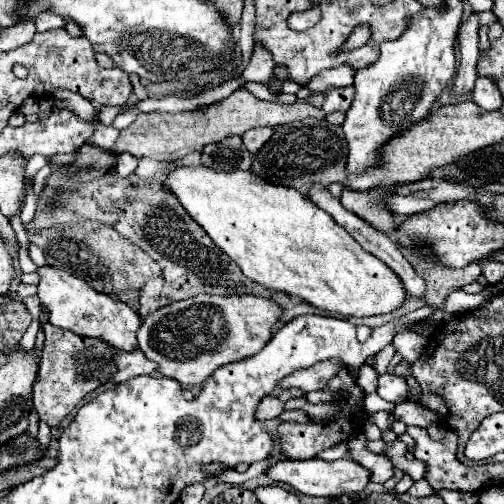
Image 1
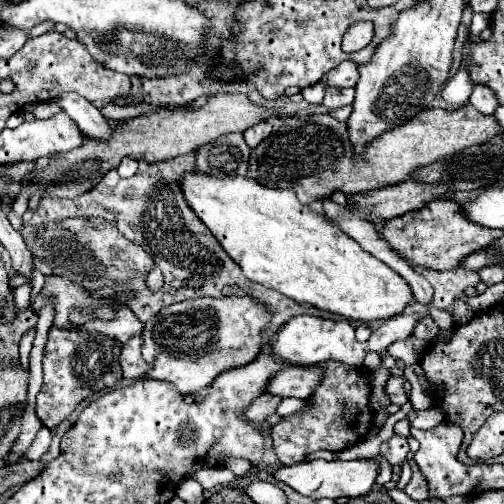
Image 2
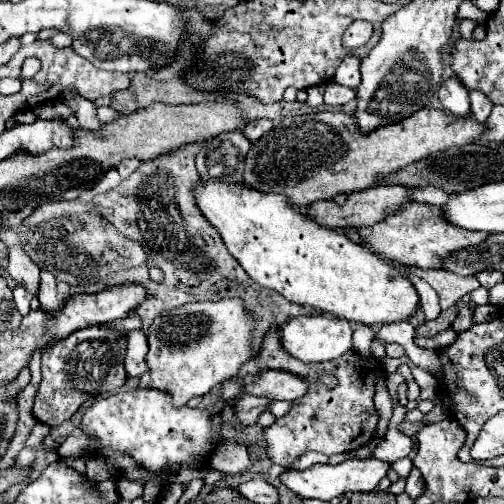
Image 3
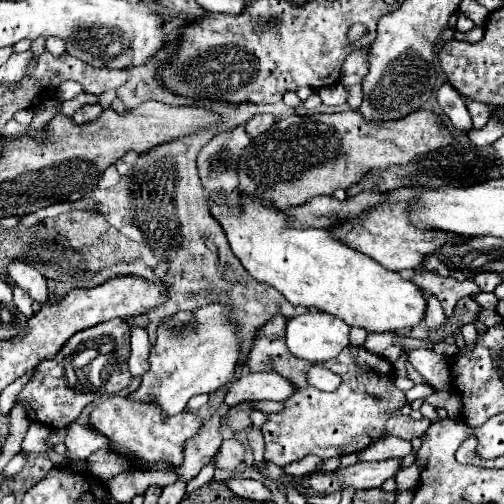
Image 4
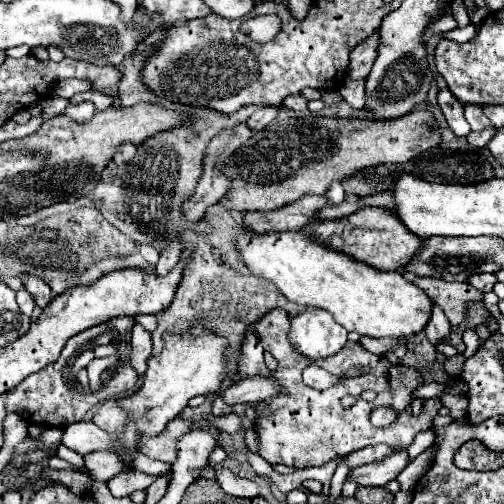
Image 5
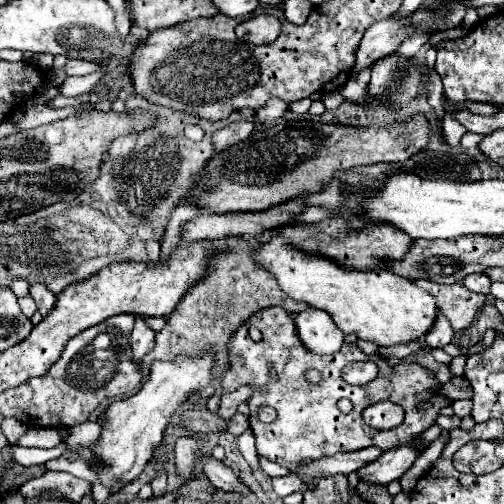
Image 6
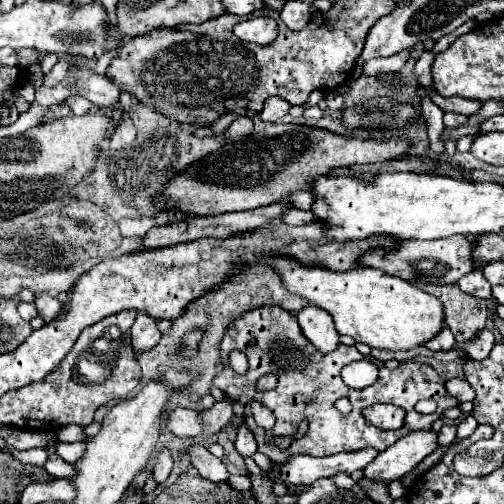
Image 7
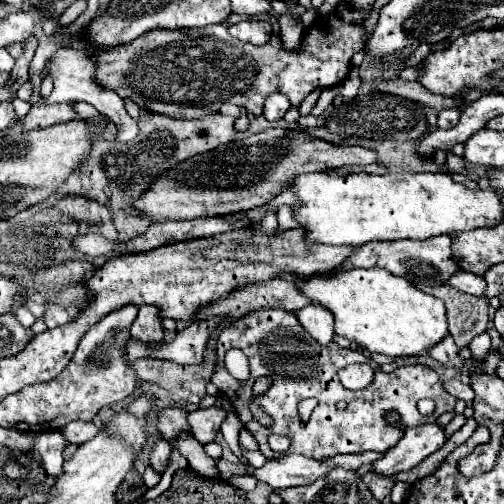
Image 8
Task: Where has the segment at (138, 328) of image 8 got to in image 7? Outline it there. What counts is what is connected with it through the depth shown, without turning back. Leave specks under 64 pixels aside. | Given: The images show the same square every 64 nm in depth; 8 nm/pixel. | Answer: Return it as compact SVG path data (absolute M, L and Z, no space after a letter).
M138 312L136 322L132 326L132 346L134 352L146 352L150 348L154 348L160 340L160 332L156 328L154 318L150 318L144 312Z

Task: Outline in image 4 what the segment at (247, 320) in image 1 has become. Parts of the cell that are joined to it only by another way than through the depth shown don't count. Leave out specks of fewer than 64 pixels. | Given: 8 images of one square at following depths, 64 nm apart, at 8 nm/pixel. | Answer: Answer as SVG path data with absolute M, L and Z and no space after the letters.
M208 304L200 306L198 310L182 310L172 316L166 316L158 328L156 328L156 342L150 352L150 370L142 376L140 388L130 394L132 400L156 400L162 406L162 414L178 414L186 408L188 400L196 394L210 394L218 388L226 386L234 380L234 368L240 360L240 334L238 334L238 322L230 316L232 306L230 304Z

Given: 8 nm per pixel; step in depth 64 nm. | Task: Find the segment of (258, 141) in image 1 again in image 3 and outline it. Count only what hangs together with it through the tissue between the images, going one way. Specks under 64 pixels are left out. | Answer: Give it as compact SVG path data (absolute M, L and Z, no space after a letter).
M260 118L260 120L252 120L252 122L248 122L246 128L244 128L242 132L244 132L244 136L246 136L250 142L256 142L256 140L260 140L260 136L268 134L270 130L272 130L272 120L268 120L268 118Z

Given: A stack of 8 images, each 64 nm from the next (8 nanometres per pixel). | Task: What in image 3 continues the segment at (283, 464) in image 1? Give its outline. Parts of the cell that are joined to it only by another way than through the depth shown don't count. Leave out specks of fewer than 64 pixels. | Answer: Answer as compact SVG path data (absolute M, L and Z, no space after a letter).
M368 458L368 460L346 460L340 464L314 464L306 470L286 470L280 480L286 484L292 492L296 492L302 498L318 498L318 500L332 500L336 496L352 494L352 492L372 492L378 482L388 474L390 464Z

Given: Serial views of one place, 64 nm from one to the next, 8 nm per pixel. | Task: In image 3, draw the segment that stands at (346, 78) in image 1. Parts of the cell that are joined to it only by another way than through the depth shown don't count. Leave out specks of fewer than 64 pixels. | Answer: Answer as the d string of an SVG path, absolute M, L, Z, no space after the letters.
M346 56L340 68L336 68L336 74L332 80L342 86L356 88L360 84L360 60L356 56Z

